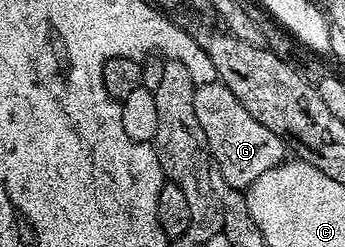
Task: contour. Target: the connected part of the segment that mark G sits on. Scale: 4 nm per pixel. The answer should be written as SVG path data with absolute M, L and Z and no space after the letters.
M197 84L194 94L194 118L198 118L198 126L202 126L202 134L206 134L209 157L215 167L222 170L222 178L230 182L230 186L246 190L266 170L277 168L286 159L286 145L279 136L274 135L258 118L250 118L250 110L230 94L225 84Z

